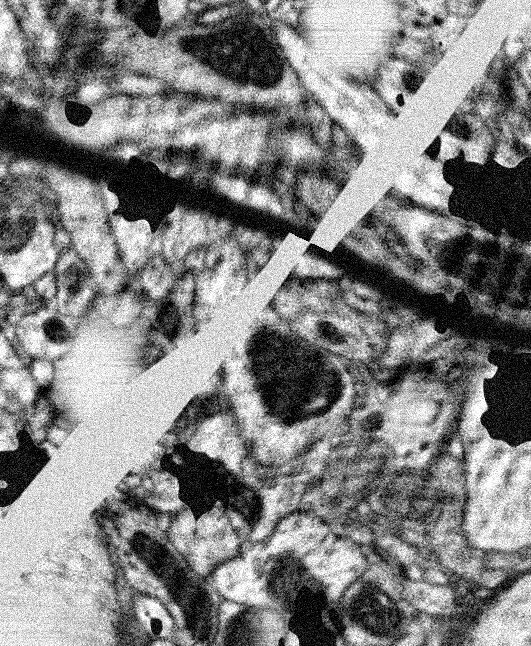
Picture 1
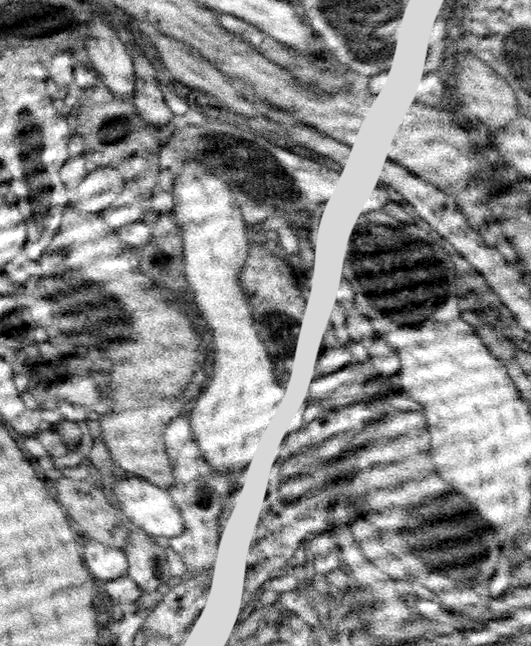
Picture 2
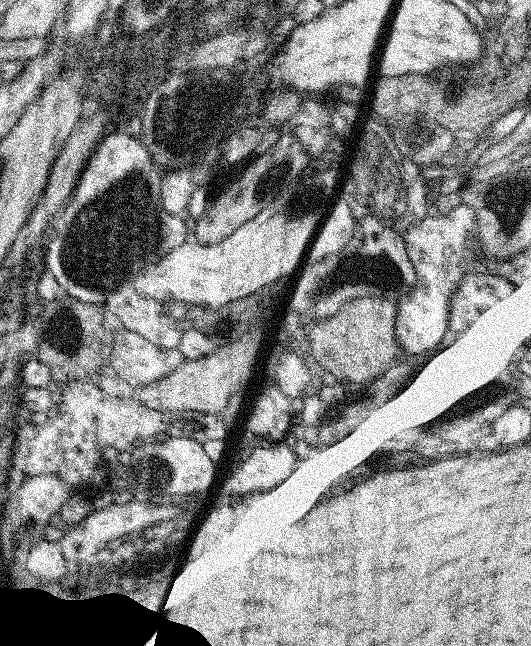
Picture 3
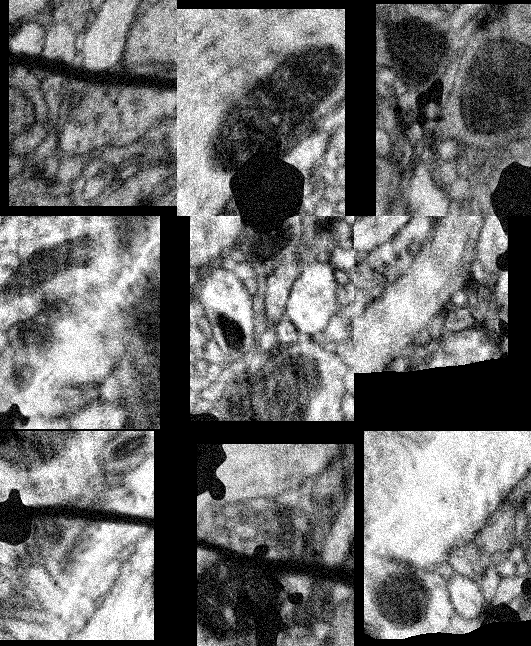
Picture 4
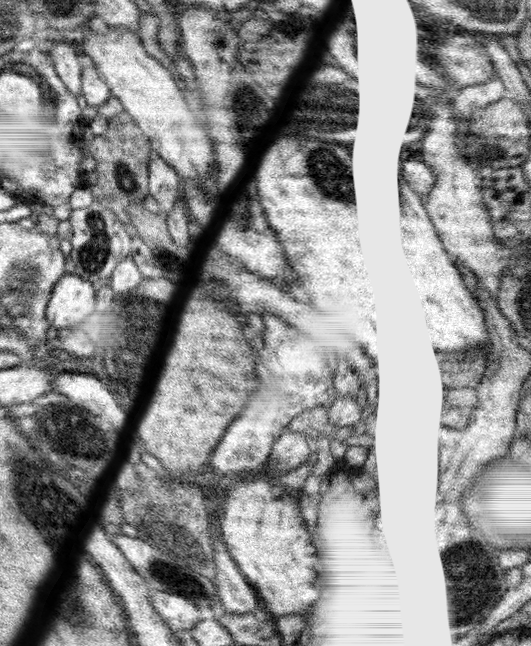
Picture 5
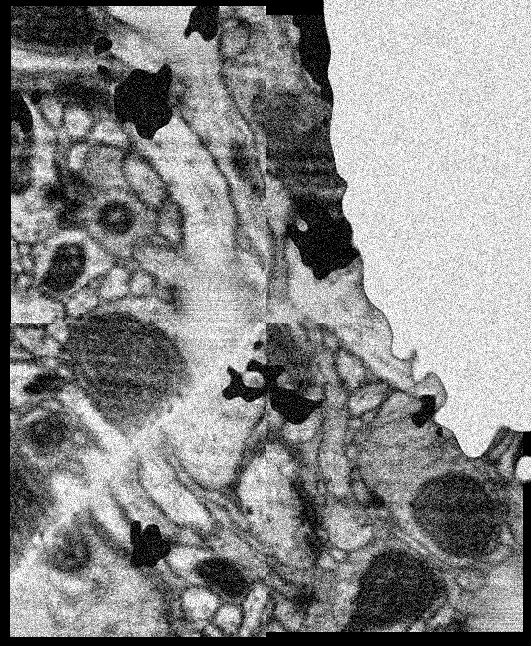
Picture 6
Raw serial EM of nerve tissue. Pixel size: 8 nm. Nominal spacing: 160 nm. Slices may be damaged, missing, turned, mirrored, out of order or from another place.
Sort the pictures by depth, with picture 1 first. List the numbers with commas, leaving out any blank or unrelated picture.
1, 3, 2, 4, 6, 5

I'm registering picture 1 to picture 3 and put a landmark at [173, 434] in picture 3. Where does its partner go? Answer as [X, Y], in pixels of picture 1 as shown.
[53, 237]

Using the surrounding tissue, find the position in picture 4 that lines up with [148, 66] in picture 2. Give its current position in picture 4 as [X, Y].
[134, 382]

